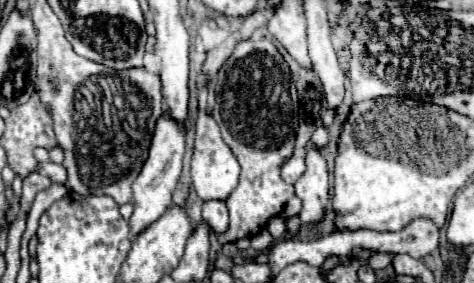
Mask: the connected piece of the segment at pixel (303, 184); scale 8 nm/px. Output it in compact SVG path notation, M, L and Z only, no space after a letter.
M316 147L306 153L306 173L294 183L296 195L302 199L304 207L300 211L302 223L320 223L324 219L326 205L330 201L328 193L328 169L326 161Z

